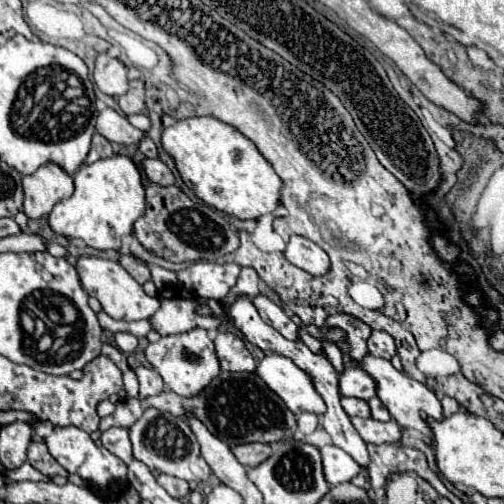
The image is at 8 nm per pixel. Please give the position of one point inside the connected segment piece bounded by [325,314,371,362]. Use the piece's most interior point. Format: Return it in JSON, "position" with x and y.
{"position":[357,332]}

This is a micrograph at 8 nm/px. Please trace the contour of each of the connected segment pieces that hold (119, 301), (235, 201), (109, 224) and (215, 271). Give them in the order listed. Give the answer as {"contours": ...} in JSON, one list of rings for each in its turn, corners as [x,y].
{"contours":[[[[79,256],[75,270],[79,274],[81,286],[89,296],[95,296],[103,312],[107,312],[115,320],[143,320],[151,318],[155,310],[159,310],[159,298],[151,298],[143,292],[143,286],[137,284],[117,262],[113,260],[103,260],[95,256]]],[[[195,116],[165,128],[161,144],[173,158],[183,182],[205,204],[239,220],[257,220],[279,206],[279,192],[283,186],[281,178],[259,154],[255,144],[233,126],[213,116]]],[[[111,156],[95,164],[83,164],[73,182],[73,196],[61,200],[49,212],[51,230],[67,238],[81,238],[97,250],[119,250],[121,238],[133,232],[133,222],[145,212],[145,188],[137,164],[127,156]]],[[[195,262],[177,272],[179,286],[191,290],[201,298],[223,300],[229,288],[237,282],[241,266],[237,264],[215,264],[215,262]]]]}

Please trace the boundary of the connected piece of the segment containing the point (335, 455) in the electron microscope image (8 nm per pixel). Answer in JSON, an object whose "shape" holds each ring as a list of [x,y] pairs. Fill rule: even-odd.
{"shape":[[[333,444],[321,448],[321,458],[323,458],[323,476],[327,478],[329,486],[349,482],[363,470],[347,452],[343,452]]]}

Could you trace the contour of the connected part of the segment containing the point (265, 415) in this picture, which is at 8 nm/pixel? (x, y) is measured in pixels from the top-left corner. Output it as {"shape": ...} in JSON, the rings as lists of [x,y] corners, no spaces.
{"shape":[[[221,372],[197,396],[183,398],[171,390],[165,390],[163,394],[147,398],[145,406],[171,412],[179,418],[193,414],[207,426],[207,430],[211,430],[211,434],[215,434],[221,442],[227,442],[231,448],[251,442],[281,442],[291,438],[297,430],[297,416],[287,410],[285,402],[269,390],[269,386],[255,372]]]}

